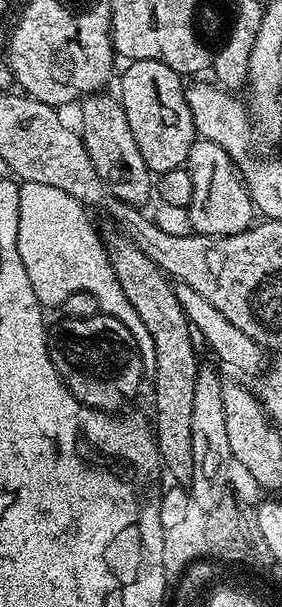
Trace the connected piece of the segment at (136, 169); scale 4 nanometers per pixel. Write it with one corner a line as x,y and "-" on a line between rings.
107,94
86,96
78,104
79,119
83,122
81,136
84,147
88,150
97,176
108,187
113,199
120,203
130,203
139,209
150,195
152,198
153,172
145,165
145,157
141,157
141,149
137,149
137,141
133,141
133,132
129,130
129,121
125,117
122,103
114,94

